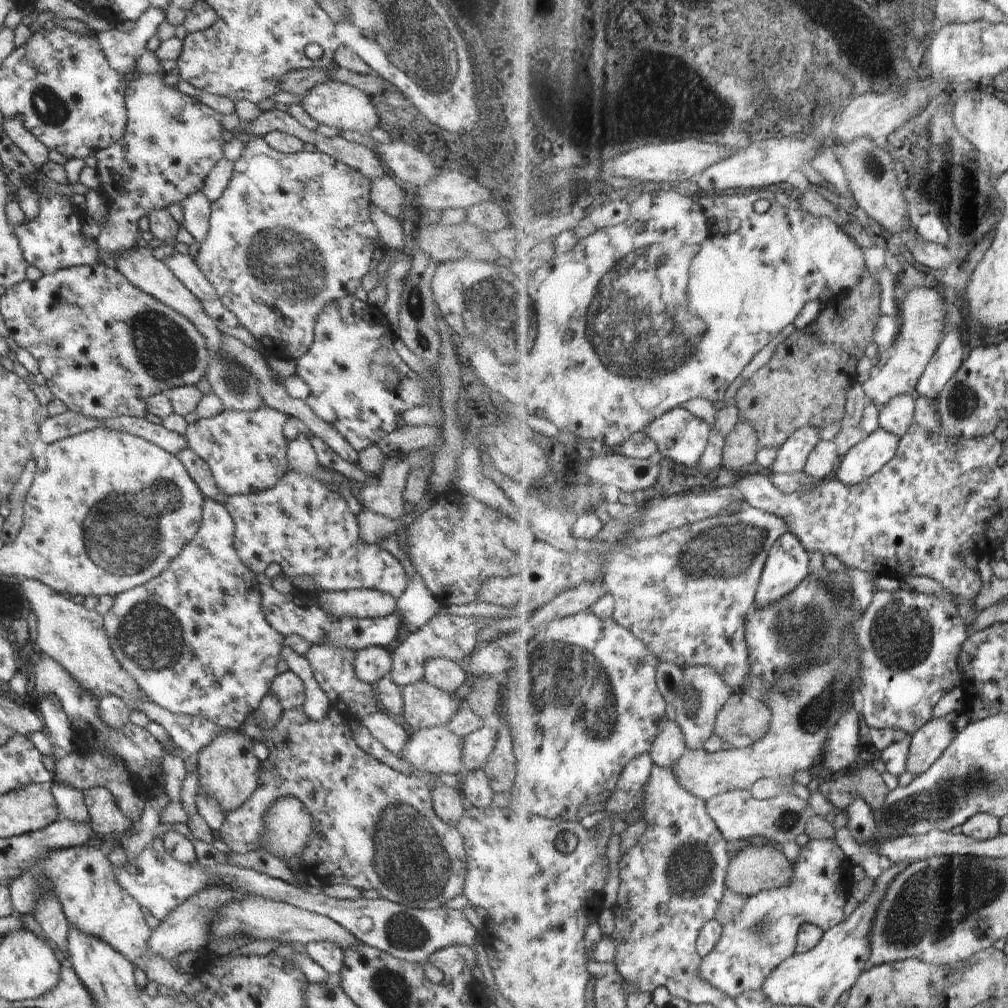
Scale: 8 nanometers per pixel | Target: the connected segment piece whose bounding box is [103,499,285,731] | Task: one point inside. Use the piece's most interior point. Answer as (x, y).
(195, 639)

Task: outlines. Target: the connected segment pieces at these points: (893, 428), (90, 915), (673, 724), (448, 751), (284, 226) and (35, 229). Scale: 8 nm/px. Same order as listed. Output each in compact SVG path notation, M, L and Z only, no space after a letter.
M906 394L897 396L881 409L881 427L902 438L915 423L917 400Z
M88 844L68 849L52 849L45 857L30 865L9 886L11 903L18 915L33 914L44 882L49 883L51 890L55 891L61 904L61 911L70 927L106 941L116 949L116 952L125 956L135 968L144 970L148 980L165 984L170 992L173 990L182 992L190 1000L203 987L198 977L179 973L165 958L149 951L148 941L153 929L146 923L140 910L140 903L119 885L113 864L101 849Z
M668 719L663 724L663 730L656 736L654 748L651 750L655 763L666 768L673 768L687 750L687 738L682 727L675 720Z
M447 725L418 729L394 764L404 762L433 775L459 774L465 769L462 745L462 739Z
M262 137L254 138L254 140L246 143L241 152L241 157L233 163L234 170L228 188L224 190L224 194L216 202L211 203L209 231L201 242L199 252L196 253L196 256L193 256L193 261L210 281L210 284L213 284L222 304L236 316L240 324L258 342L261 342L267 356L295 361L304 356L315 342L314 327L317 316L324 310L324 307L328 303L353 294L361 286L361 280L365 274L368 274L368 272L375 274L377 272L378 264L386 255L386 247L372 222L369 211L371 182L359 170L332 158L326 153L316 150L314 152L300 151L294 154L284 154L270 148Z
M39 195L41 209L36 220L25 220L22 225L13 226L26 262L36 266L44 275L78 265L100 263L96 258L96 242L86 239L81 232L85 213L73 208L70 197Z

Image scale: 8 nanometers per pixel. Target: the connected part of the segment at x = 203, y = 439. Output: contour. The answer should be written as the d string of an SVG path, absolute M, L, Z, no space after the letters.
M262 405L255 411L229 411L209 419L187 424L188 446L208 464L217 487L226 495L247 495L272 488L289 468L287 446L282 428L289 416Z

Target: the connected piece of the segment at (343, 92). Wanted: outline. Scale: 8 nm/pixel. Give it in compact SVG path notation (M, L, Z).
M330 79L311 88L302 98L300 104L306 114L318 122L319 125L334 126L338 130L355 130L368 134L374 127L378 127L379 118L374 108L375 99L371 98L359 88Z

